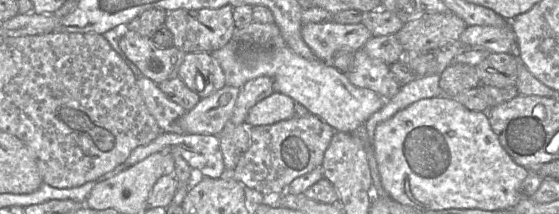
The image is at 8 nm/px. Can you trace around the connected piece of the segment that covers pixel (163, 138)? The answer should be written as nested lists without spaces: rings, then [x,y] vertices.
[[[161,133],[149,144],[135,148],[125,163],[130,167],[157,152],[180,154],[205,177],[219,178],[227,173],[219,135]]]

